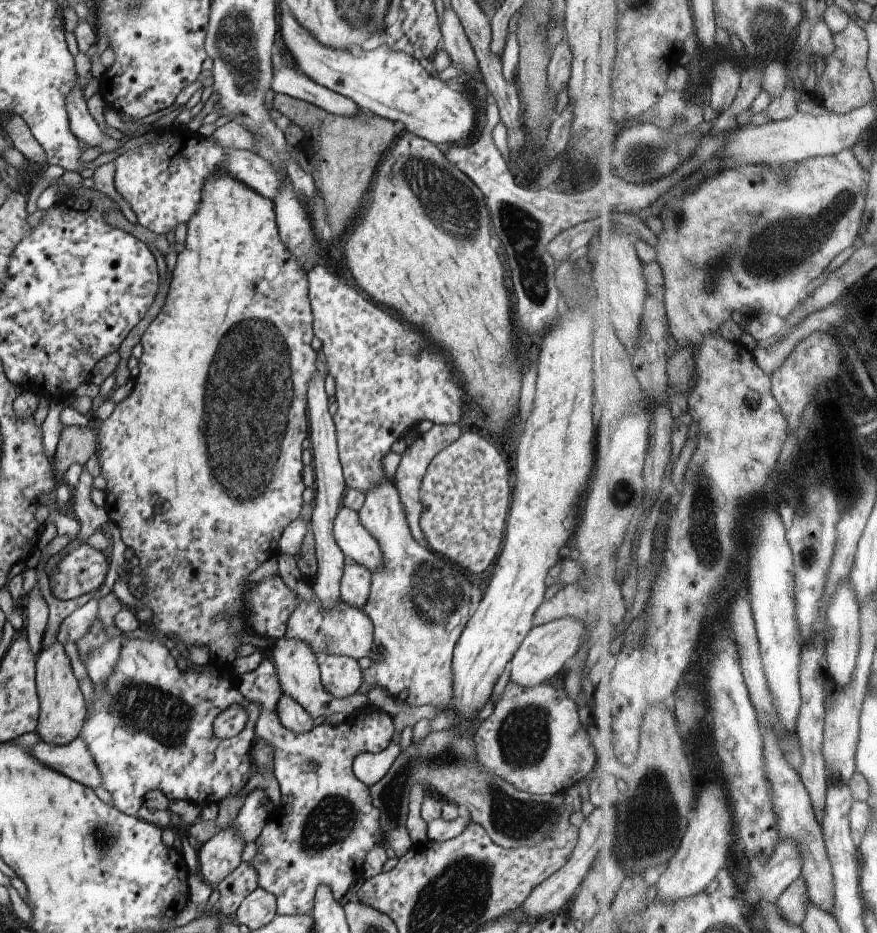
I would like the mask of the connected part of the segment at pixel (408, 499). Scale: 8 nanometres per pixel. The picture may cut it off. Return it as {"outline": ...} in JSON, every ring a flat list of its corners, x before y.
{"outline":[[436,424,431,426,431,429,427,430,425,433,420,433,414,443,407,447,405,452,401,454,402,458,400,460,400,464,398,465,396,476,394,477,393,483,397,488,400,500,402,501,402,504,404,504,404,508,406,508,406,516,410,530,412,531,412,536,414,536,414,540,416,540,422,548,428,549,429,543,420,528,422,504,420,504,419,490,421,480,424,478,424,473,426,472,430,462,432,462,432,459,439,452,442,452,444,448,450,446,453,442,456,442,456,440,462,436,460,427,453,425,454,424]]}

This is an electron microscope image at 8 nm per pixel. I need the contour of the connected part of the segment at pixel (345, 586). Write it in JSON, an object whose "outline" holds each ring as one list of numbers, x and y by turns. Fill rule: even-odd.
{"outline":[[358,563,344,565,344,572,341,578,341,600,364,610,368,602,371,572,365,566]]}

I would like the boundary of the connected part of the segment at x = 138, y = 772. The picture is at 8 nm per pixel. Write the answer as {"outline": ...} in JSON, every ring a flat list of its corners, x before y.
{"outline":[[143,629,143,631,130,635,124,647,120,649,120,658,118,658,118,664,116,664,116,668,114,668,114,674,108,678,106,686,94,688,94,700,92,700,92,704,88,704,88,708,86,709,86,720,84,721,81,734,83,741,86,742,95,760,96,766,98,770,100,770,100,774,102,774,101,787,112,796,114,807,127,815,134,816,143,806,145,794,154,790,162,792,170,801,188,801,201,807,208,806,209,804,218,804,221,800,224,800,224,798,240,793,244,785,253,776,252,769,250,768,249,752,252,750,251,745,255,736,254,720,250,718,248,724,246,724,246,728,244,728,238,736,234,736,234,738,229,738,228,740,216,738,216,736,214,736,214,728,212,728,216,716,218,716,220,712,224,712,228,706,232,706,232,704,254,706,254,702,246,700,246,697,239,691,238,683,240,677,237,676,237,680,233,681,225,674,223,676,222,672,218,672,218,674,191,671,183,673,178,669,177,660,170,654,171,646,172,644,155,630]]}

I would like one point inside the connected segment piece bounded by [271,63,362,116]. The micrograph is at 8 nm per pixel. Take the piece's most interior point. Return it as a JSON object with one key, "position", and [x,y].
{"position":[287,80]}

